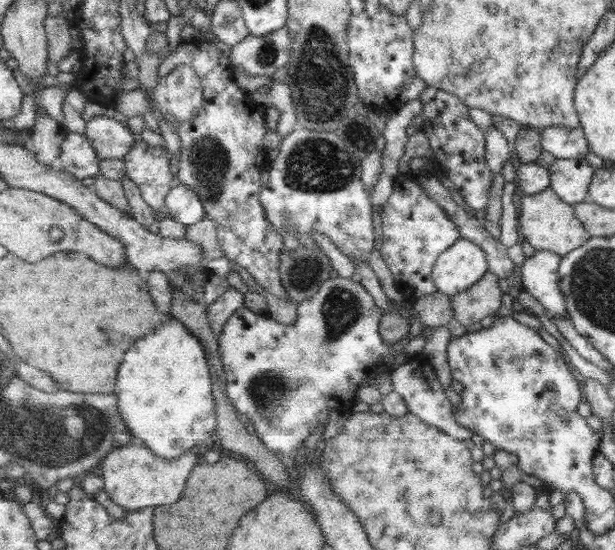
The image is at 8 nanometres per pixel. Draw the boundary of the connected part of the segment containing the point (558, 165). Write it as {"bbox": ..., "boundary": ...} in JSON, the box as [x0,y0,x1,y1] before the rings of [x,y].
{"bbox":[548,159,594,204],"boundary":[[[557,159],[548,169],[549,188],[568,204],[587,201],[587,189],[594,169],[584,159]]]}

